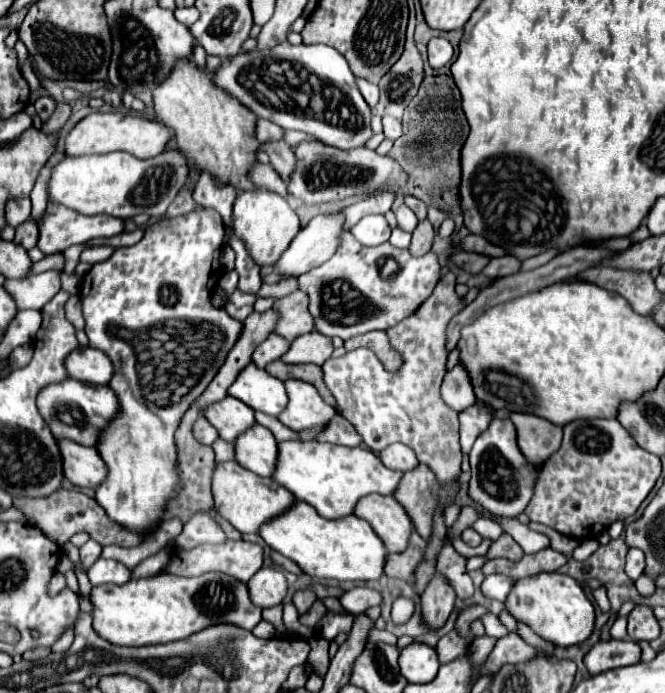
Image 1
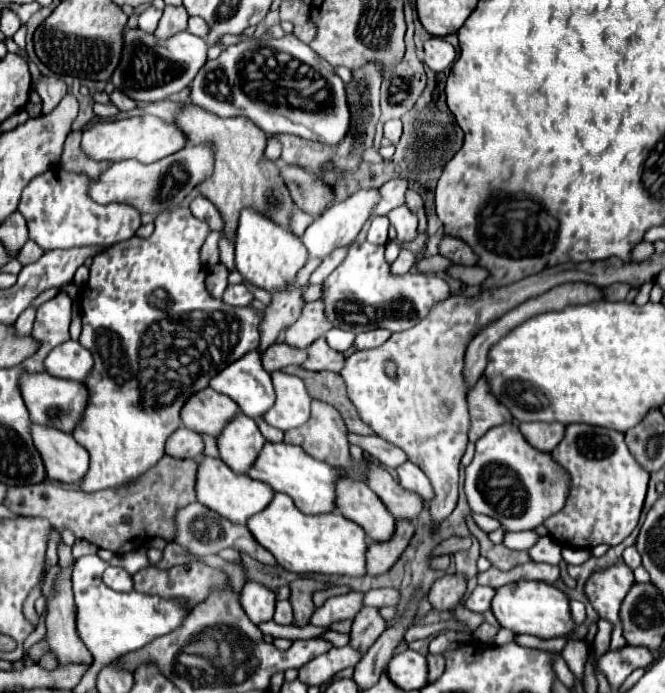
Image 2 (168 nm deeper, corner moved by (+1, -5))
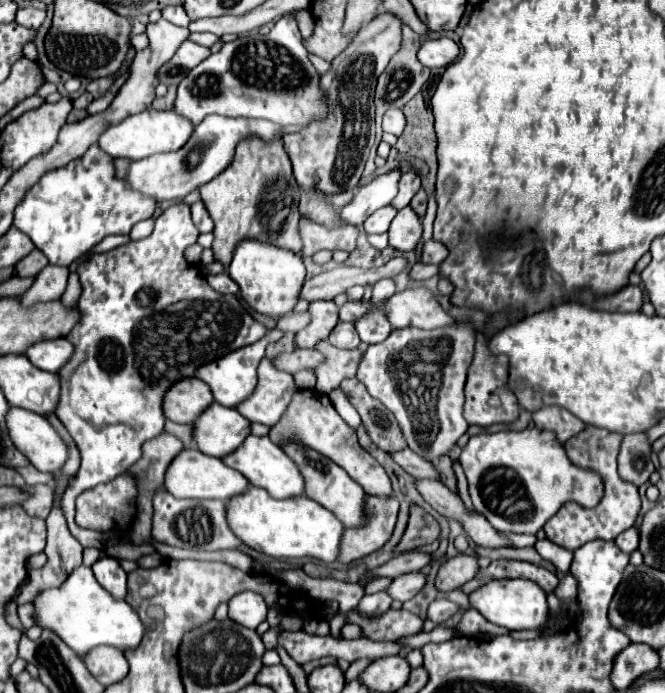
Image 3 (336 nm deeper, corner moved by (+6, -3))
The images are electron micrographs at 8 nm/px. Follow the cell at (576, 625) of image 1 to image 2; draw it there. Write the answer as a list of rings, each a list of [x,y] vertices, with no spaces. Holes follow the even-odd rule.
[[[521,580],[517,584],[507,584],[497,588],[497,594],[491,602],[491,612],[497,618],[499,626],[509,628],[515,634],[531,634],[537,638],[557,638],[573,630],[567,596],[559,588],[543,582]]]

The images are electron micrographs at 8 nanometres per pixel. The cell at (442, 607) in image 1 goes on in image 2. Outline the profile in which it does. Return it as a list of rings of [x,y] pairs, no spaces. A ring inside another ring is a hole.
[[[445,574],[443,578],[435,580],[429,590],[429,602],[435,610],[449,610],[457,606],[467,590],[465,574]]]

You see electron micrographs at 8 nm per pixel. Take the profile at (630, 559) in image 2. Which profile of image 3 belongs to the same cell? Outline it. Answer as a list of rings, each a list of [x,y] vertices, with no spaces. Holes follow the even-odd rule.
[[[636,528],[624,530],[624,532],[616,538],[616,546],[618,546],[624,554],[632,554],[632,552],[638,548],[638,530],[636,530]]]

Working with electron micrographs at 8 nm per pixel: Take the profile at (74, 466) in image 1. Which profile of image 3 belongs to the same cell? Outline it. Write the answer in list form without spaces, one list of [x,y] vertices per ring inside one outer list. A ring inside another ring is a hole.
[[[10,408],[6,424],[16,448],[40,472],[56,474],[68,462],[70,448],[46,416],[22,408]]]

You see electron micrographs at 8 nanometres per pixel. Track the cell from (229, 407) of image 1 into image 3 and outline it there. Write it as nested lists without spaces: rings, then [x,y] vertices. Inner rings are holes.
[[[198,378],[176,382],[164,396],[164,416],[178,424],[194,424],[214,402],[212,390]]]

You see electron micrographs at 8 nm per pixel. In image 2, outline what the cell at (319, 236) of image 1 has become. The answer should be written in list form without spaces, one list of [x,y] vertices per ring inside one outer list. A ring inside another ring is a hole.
[[[371,188],[371,190],[359,190],[359,192],[351,194],[347,200],[335,202],[331,208],[327,208],[319,218],[315,218],[315,222],[303,234],[303,244],[309,252],[309,256],[311,258],[327,258],[335,248],[353,242],[357,238],[357,234],[361,232],[363,224],[371,218],[371,212],[379,204],[379,200],[381,200],[379,190]]]

